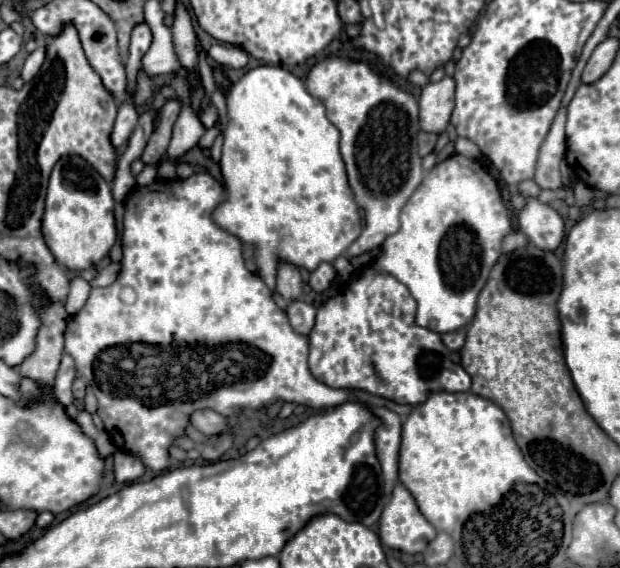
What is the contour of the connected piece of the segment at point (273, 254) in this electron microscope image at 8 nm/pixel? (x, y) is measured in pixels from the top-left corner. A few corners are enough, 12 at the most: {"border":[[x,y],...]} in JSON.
{"border":[[283,67],[227,95],[217,225],[277,261],[361,233],[325,105]]}

